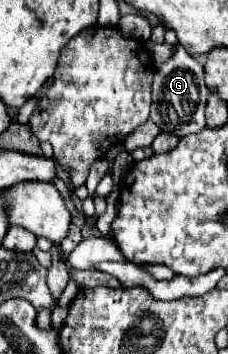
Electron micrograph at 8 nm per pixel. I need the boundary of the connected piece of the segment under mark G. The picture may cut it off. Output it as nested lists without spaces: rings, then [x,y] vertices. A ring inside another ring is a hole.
[[[174,41],[176,45],[176,53],[172,55],[170,61],[162,63],[162,71],[156,69],[154,73],[154,85],[152,85],[152,111],[150,111],[150,119],[164,131],[164,133],[172,133],[176,137],[184,137],[188,133],[198,133],[206,127],[206,117],[204,117],[204,109],[206,109],[206,99],[210,95],[208,85],[204,83],[204,67],[192,57],[188,55],[178,41]],[[168,109],[166,119],[162,117],[162,111]]]

